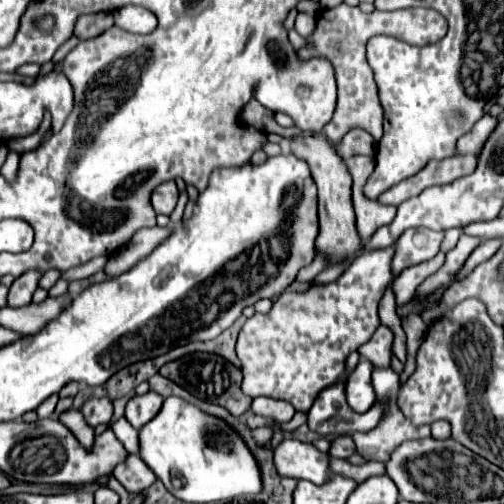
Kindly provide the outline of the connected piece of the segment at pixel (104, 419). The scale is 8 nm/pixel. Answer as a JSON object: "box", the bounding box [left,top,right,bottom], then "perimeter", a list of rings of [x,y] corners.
{"box":[81,399,113,429],"perimeter":[[[89,399],[81,407],[81,413],[85,417],[85,423],[95,429],[101,423],[109,423],[109,419],[113,415],[113,405],[109,399]]]}

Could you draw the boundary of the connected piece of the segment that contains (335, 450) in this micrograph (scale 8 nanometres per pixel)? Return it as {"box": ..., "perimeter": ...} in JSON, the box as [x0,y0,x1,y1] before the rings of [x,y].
{"box":[329,437,357,459],"perimeter":[[[339,437],[339,439],[333,441],[333,447],[331,447],[329,453],[331,453],[331,457],[345,459],[345,457],[357,453],[357,451],[355,451],[355,443],[353,443],[351,437]]]}

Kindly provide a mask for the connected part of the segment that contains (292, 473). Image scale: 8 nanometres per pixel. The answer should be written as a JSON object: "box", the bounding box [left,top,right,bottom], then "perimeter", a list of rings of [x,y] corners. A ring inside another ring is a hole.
{"box":[275,439,333,485],"perimeter":[[[287,439],[275,449],[275,467],[283,477],[307,479],[315,485],[325,485],[333,477],[333,471],[331,471],[331,465],[329,465],[329,453],[321,453],[315,445],[301,443],[301,441],[295,441],[295,439]]]}

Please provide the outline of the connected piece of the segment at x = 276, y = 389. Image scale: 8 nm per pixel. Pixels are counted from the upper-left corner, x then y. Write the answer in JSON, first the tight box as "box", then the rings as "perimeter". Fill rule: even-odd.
{"box":[237,247,395,411],"perimeter":[[[395,247],[387,249],[375,249],[365,251],[357,257],[355,263],[351,263],[349,269],[343,271],[343,275],[329,283],[329,285],[317,285],[307,289],[305,293],[283,293],[275,299],[269,313],[261,315],[255,313],[251,319],[245,321],[243,329],[237,337],[237,355],[243,363],[243,385],[241,389],[249,397],[273,397],[289,401],[297,411],[309,411],[317,393],[325,387],[337,383],[345,375],[345,359],[351,351],[357,351],[363,343],[371,339],[375,329],[379,327],[377,317],[377,305],[393,283],[393,269],[391,269],[391,257],[395,255]]]}

